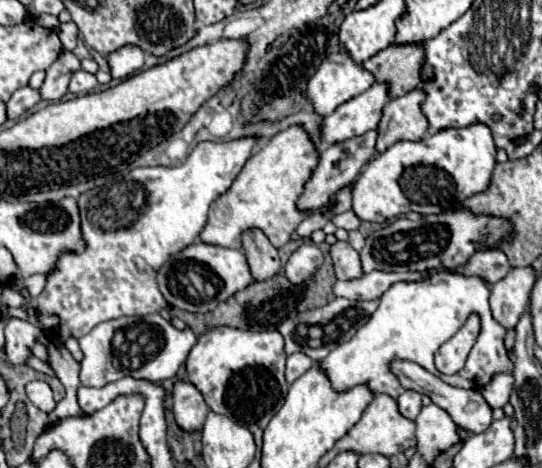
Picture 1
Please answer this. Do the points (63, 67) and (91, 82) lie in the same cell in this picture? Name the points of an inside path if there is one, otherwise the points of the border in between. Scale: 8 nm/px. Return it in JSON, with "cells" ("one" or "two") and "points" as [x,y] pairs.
{"cells":"two","points":[[68,93],[70,76],[73,76],[73,73],[75,71],[81,70]]}

